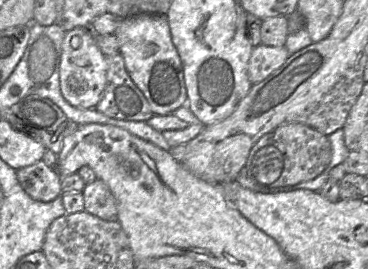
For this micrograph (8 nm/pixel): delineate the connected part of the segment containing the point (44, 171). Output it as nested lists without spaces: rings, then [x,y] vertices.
[[[42,160],[16,170],[22,189],[34,200],[50,202],[61,195],[61,176]]]

